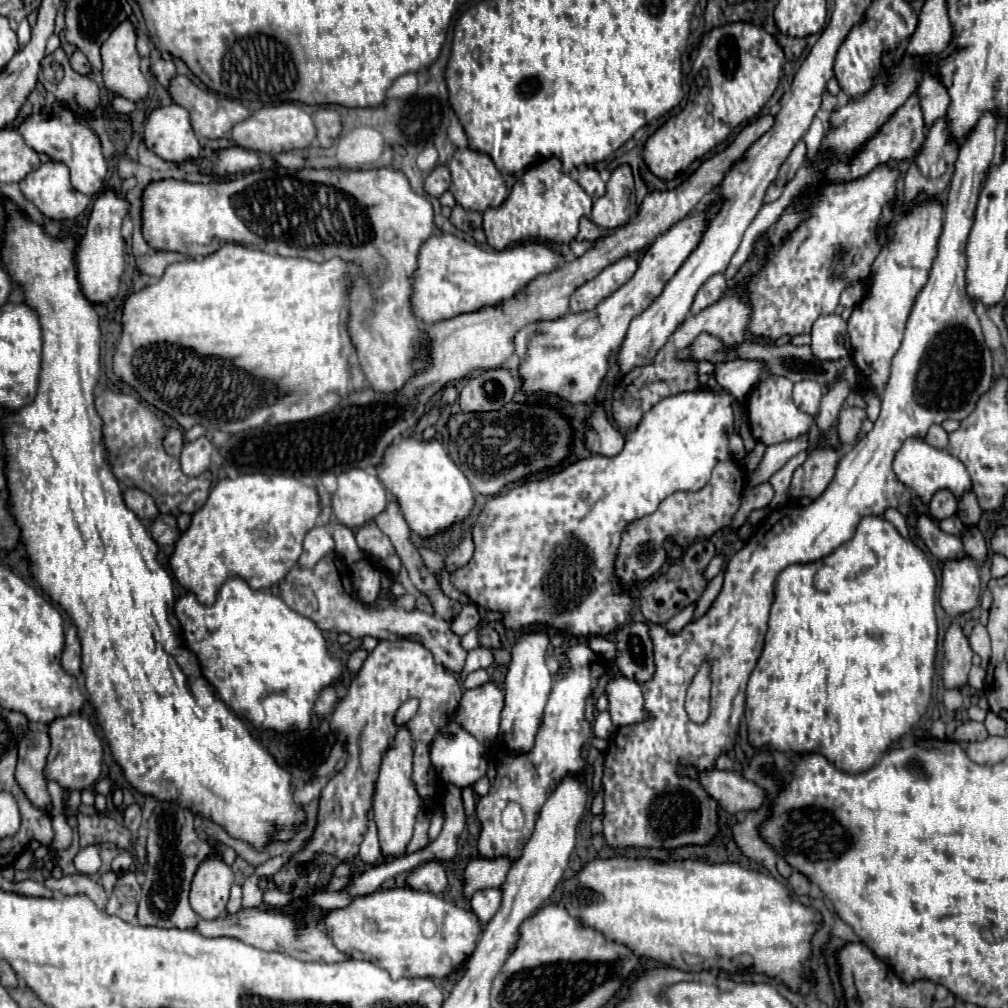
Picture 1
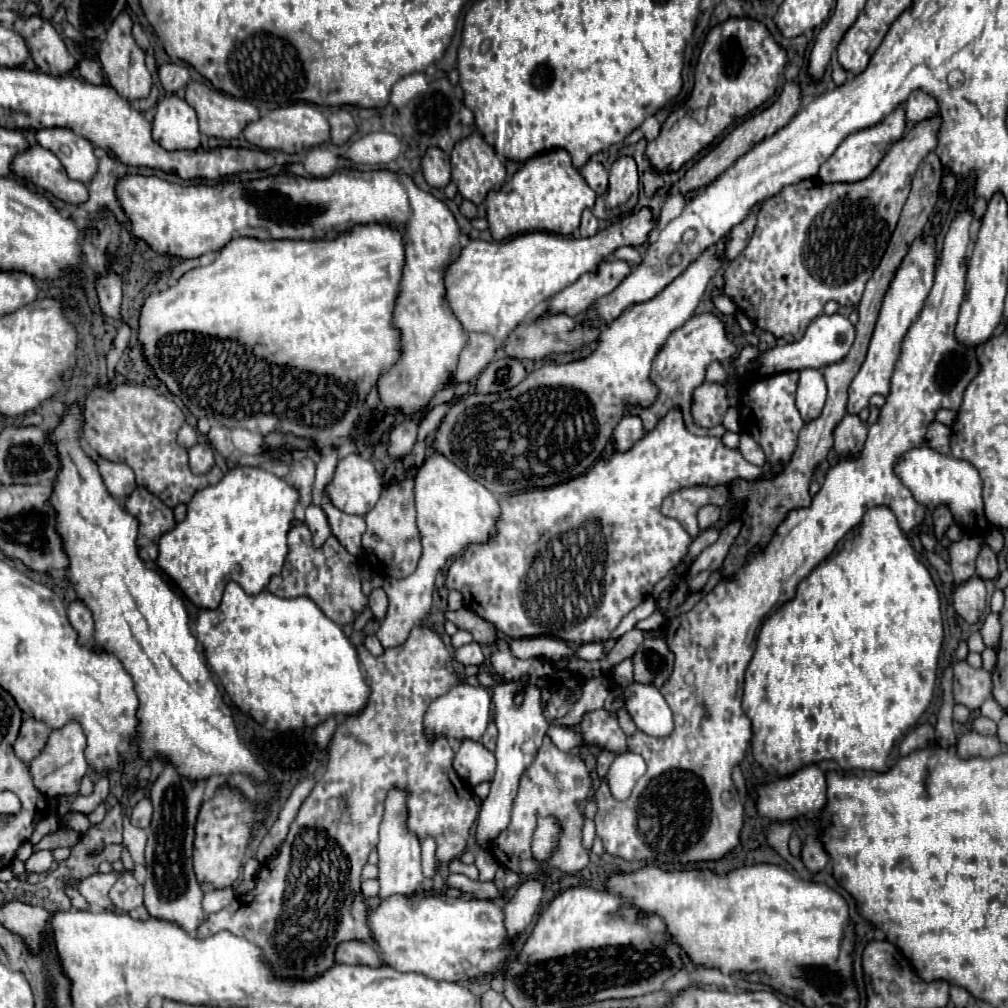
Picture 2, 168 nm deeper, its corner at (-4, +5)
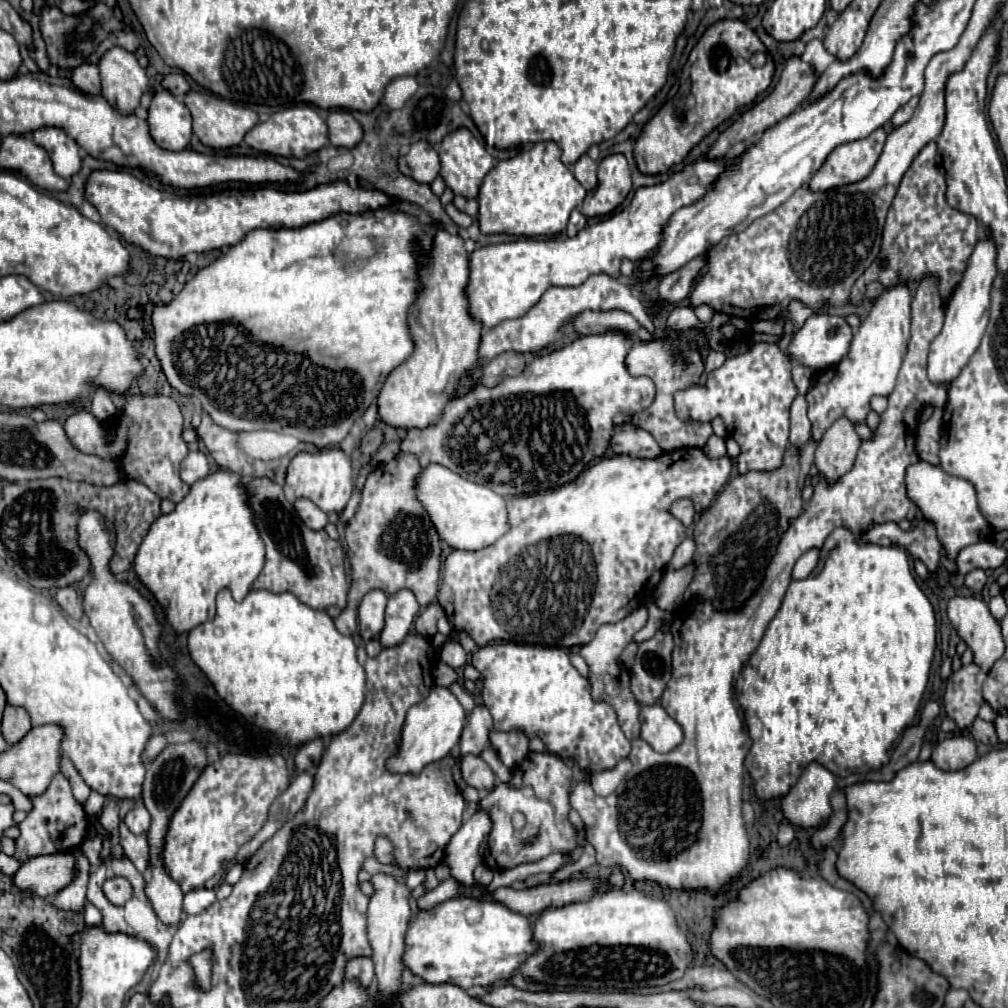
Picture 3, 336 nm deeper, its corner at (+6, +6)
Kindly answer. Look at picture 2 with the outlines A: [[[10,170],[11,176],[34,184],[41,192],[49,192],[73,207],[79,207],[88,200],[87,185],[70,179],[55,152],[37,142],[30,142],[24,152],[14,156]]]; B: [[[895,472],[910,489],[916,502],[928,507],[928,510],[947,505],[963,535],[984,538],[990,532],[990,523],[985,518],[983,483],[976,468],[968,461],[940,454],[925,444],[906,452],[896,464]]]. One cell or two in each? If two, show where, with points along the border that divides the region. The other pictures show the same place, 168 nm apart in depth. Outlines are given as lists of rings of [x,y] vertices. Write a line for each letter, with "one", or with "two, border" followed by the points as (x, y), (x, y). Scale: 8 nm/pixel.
A: one
B: one

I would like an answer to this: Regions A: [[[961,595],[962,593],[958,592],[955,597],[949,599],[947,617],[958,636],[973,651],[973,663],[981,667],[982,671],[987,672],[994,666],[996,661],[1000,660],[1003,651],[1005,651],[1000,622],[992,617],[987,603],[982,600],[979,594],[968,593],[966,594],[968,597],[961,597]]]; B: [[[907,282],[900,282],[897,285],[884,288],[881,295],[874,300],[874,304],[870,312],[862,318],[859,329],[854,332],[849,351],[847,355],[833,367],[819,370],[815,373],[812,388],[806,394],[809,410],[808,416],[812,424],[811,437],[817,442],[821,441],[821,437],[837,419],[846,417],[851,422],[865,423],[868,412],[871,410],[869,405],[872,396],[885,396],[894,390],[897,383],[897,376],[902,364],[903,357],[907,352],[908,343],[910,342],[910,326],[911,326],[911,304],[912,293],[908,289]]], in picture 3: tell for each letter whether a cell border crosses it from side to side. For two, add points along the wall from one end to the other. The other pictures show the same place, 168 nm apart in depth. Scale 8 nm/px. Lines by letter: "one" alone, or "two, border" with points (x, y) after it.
A: one
B: one

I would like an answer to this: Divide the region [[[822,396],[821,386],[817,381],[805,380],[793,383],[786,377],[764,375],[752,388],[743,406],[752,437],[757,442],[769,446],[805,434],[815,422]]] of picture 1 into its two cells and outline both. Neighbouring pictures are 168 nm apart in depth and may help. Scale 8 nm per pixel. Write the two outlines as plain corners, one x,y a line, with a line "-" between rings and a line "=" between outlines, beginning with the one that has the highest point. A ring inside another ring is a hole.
764,375
744,401
743,411
752,431
752,437
764,445
774,445
796,439
810,430
815,416
803,413
792,399
793,382
786,377
=
805,380
793,383
792,399
803,413
816,416
822,396
821,386
817,381

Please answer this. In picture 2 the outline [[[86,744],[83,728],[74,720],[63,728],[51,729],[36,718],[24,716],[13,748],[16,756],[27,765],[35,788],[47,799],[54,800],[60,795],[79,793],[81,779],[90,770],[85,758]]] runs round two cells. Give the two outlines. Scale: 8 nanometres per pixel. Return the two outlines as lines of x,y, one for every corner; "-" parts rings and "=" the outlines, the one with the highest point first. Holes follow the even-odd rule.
24,716
17,740
13,744
16,756
28,765
43,751
51,728
36,718
=
74,720
68,721
63,728
51,729
43,751
27,765
35,788
47,799
79,793
81,779
90,770
85,758
86,744
83,728

